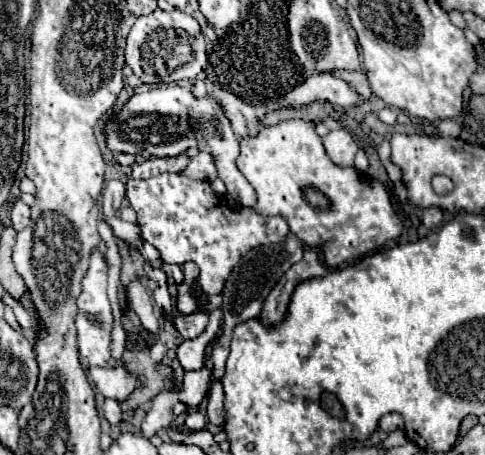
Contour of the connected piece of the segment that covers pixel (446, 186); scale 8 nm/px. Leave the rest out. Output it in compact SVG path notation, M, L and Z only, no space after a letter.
M436 175L436 177L432 179L432 187L434 187L436 193L444 195L444 193L448 193L448 191L452 189L452 181L450 181L448 177L444 177L444 175Z

